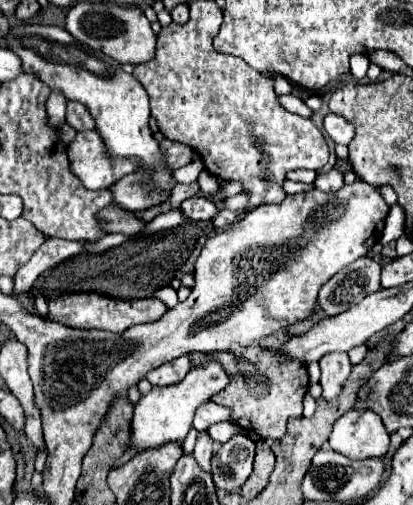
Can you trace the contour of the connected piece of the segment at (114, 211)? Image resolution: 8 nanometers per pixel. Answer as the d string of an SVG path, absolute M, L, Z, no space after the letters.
M109 204L107 208L103 208L97 214L97 220L101 222L101 228L107 234L119 232L119 234L125 234L125 236L133 236L133 234L141 234L147 226L145 220L137 218L137 214L125 212L123 208L117 208L117 204Z

